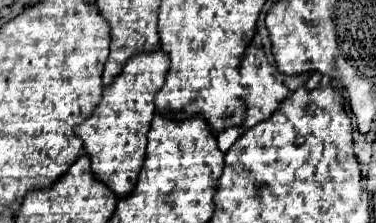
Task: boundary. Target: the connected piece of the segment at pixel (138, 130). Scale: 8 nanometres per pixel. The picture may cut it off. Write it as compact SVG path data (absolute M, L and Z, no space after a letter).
M163 50L139 52L131 56L123 70L115 76L113 84L105 86L103 98L95 112L79 124L79 136L85 152L91 158L93 174L97 174L101 182L109 184L117 196L125 196L135 188L135 180L145 160L147 132L155 114L153 96L163 86L167 68L169 56Z

